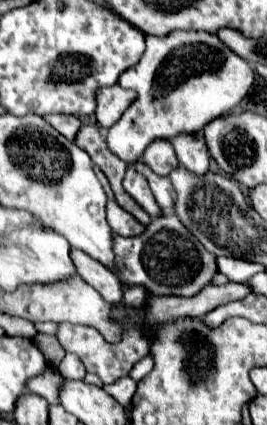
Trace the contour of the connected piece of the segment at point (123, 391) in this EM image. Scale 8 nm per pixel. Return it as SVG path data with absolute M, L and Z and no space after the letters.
M125 376L125 378L121 378L121 380L117 380L117 382L109 384L109 386L103 386L103 388L105 388L105 392L109 392L121 406L125 406L125 404L129 404L129 400L131 400L133 394L135 394L137 382L135 382L133 378L129 378L129 376Z

